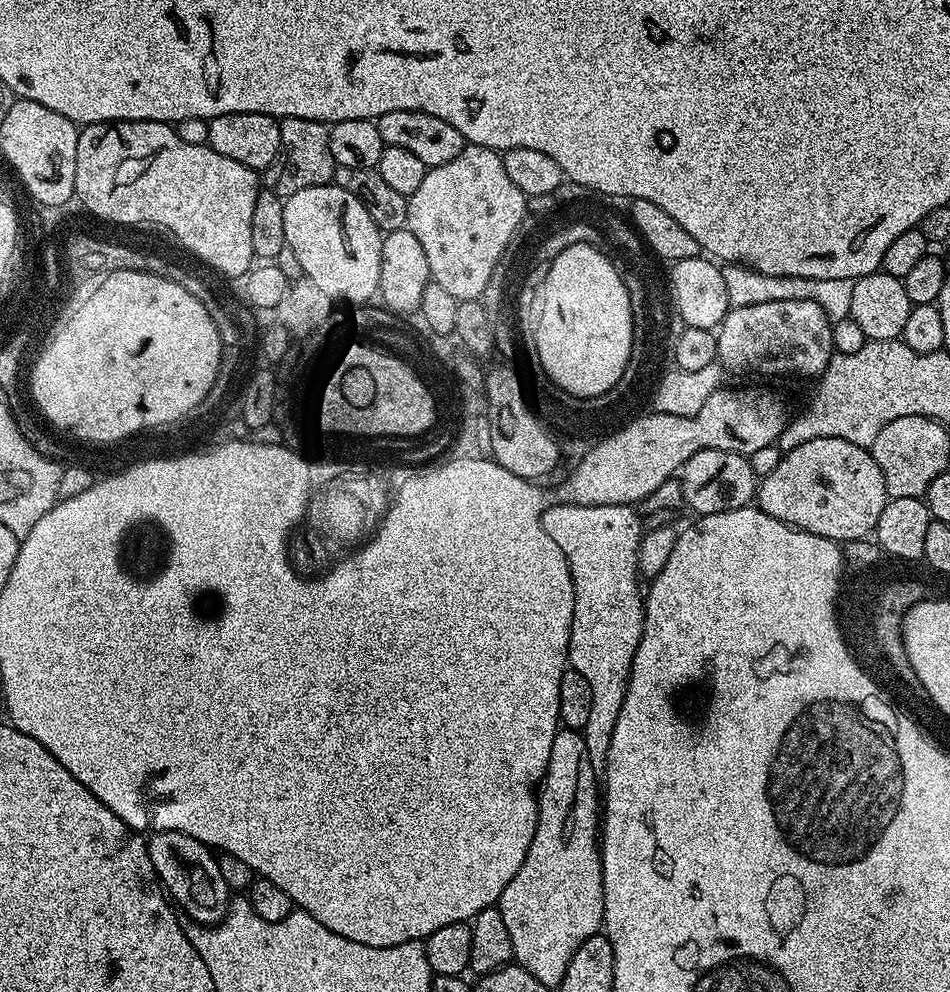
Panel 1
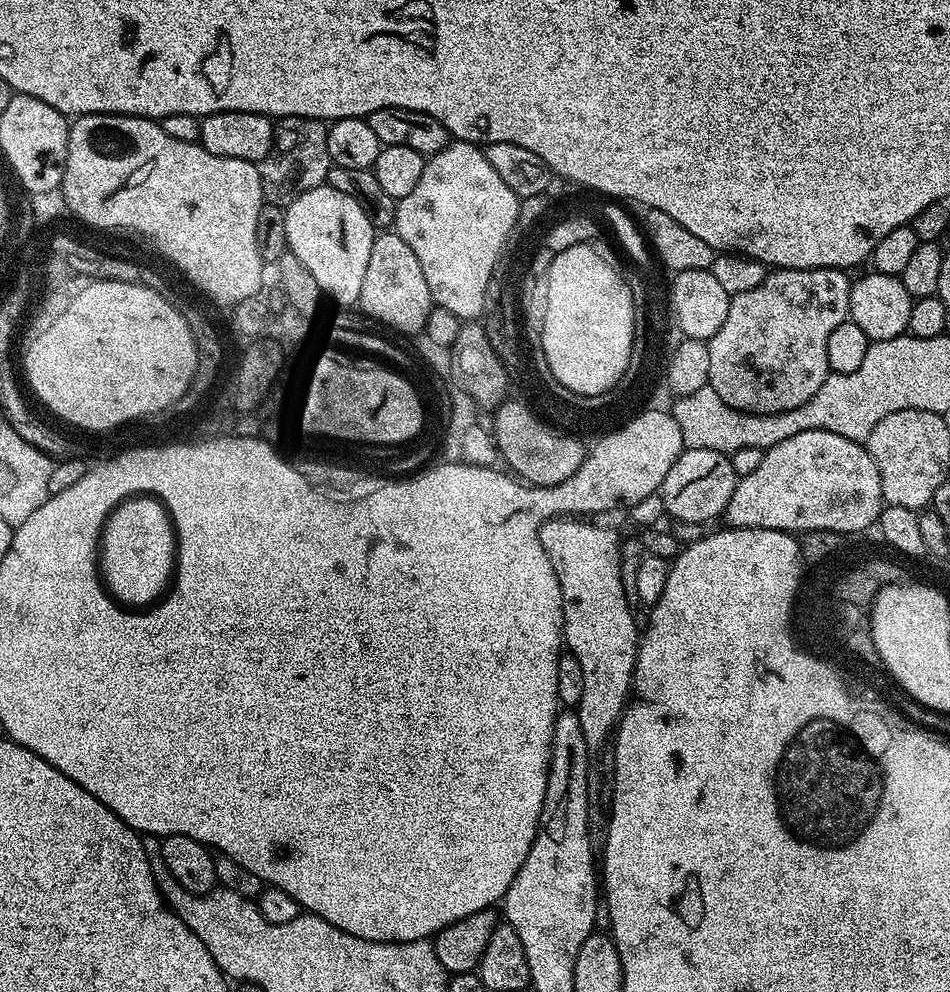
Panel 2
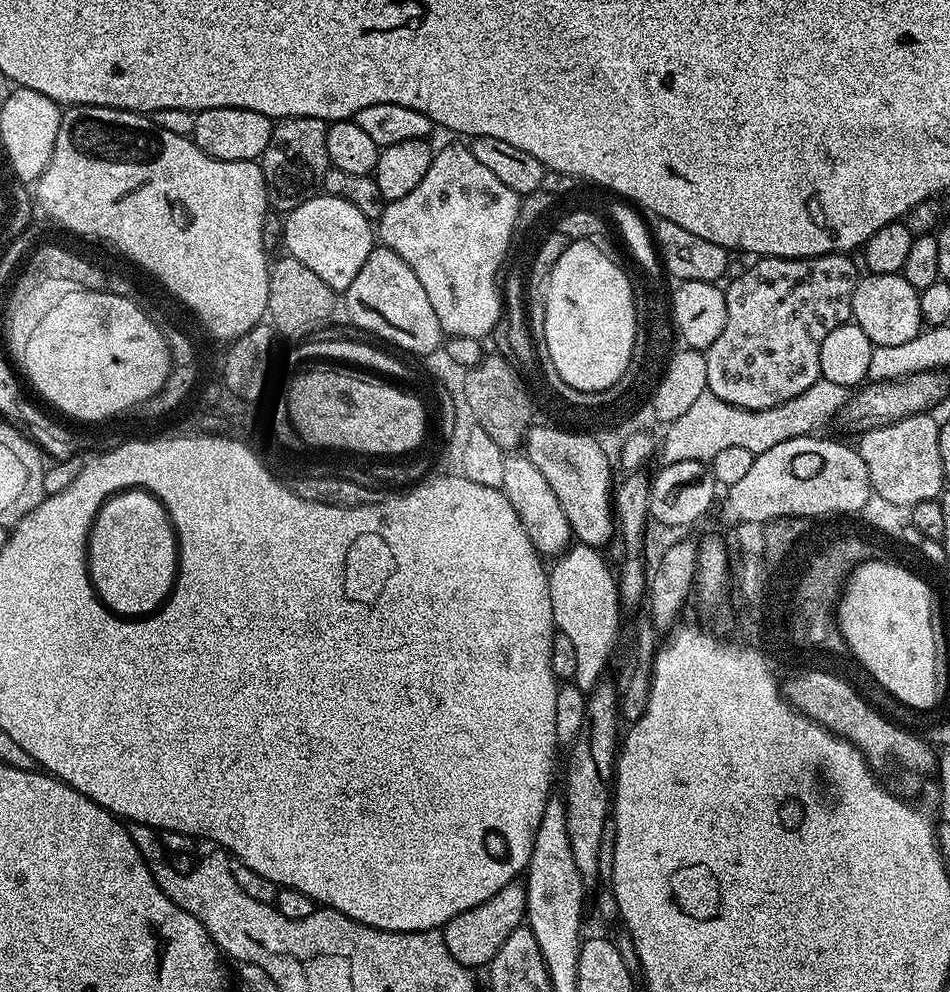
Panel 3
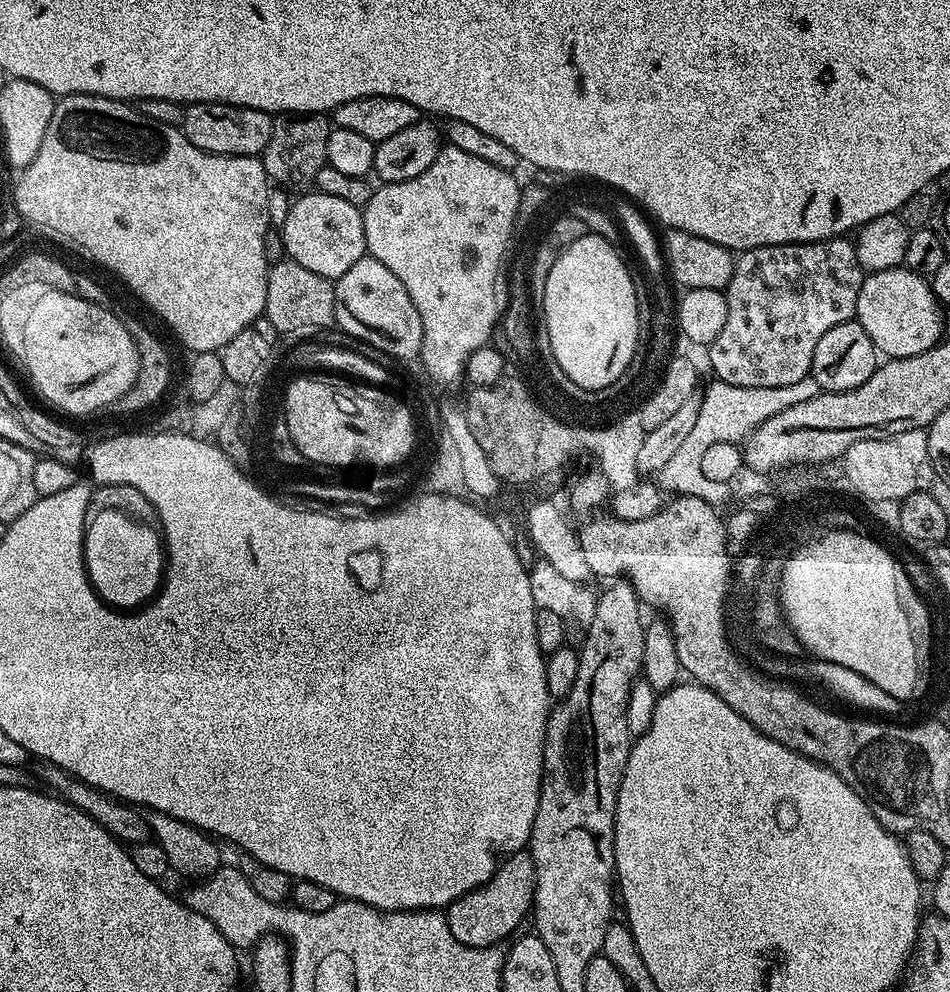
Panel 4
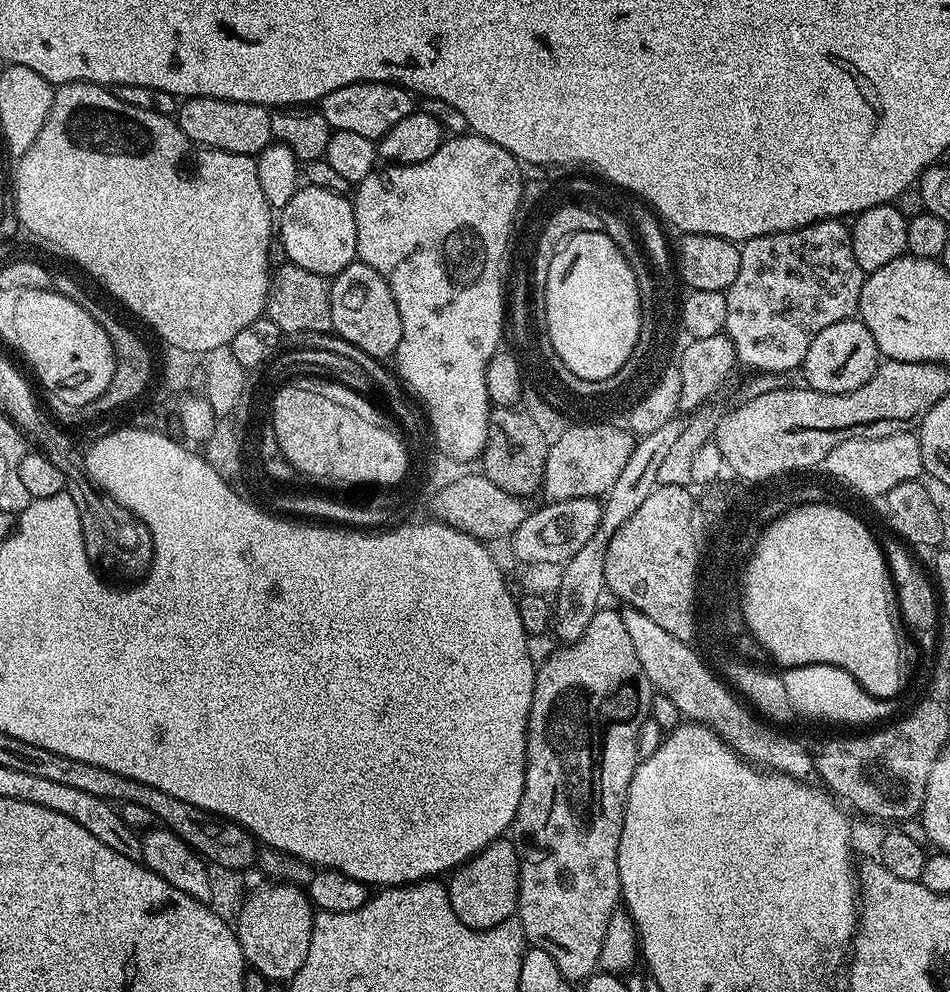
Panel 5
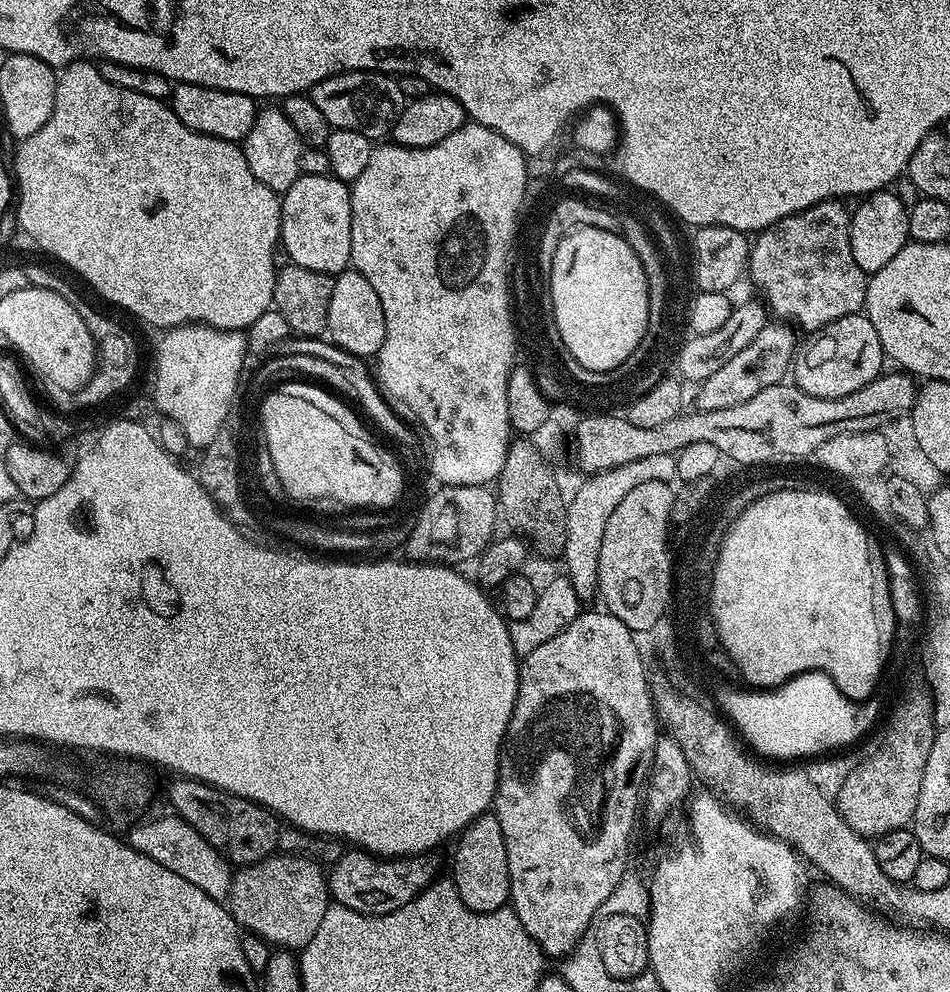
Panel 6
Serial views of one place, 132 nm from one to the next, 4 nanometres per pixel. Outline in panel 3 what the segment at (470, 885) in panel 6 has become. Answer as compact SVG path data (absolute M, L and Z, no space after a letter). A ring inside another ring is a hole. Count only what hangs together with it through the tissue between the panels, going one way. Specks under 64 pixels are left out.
M513 882L502 886L494 898L486 898L482 906L474 906L474 910L462 910L450 922L445 924L442 931L446 950L454 954L454 962L473 970L483 969L498 954L498 949L502 947L502 942L514 934L516 928L525 923L524 915L526 904L526 890L523 883Z

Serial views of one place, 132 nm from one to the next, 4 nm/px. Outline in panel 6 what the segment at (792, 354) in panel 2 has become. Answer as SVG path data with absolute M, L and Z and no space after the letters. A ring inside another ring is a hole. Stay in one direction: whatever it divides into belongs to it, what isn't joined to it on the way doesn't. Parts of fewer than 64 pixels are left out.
M840 198L818 202L763 228L750 244L746 272L752 275L767 311L777 321L805 328L808 334L838 322L838 318L855 316L864 307L869 273L854 262L854 250L850 250L852 213L844 204Z

